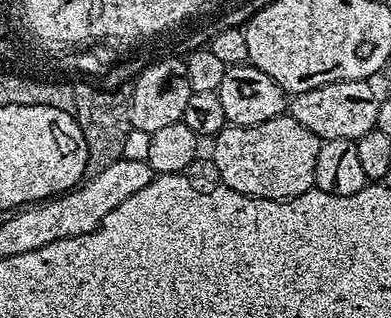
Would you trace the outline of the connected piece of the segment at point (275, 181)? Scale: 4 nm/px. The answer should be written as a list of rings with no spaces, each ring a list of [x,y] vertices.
[[[283,113],[278,118],[263,120],[263,124],[254,126],[230,126],[213,135],[213,166],[217,169],[220,185],[234,190],[240,194],[246,194],[252,198],[270,198],[276,202],[283,202],[290,198],[298,198],[303,192],[314,189],[315,160],[319,160],[319,148],[323,139],[315,136],[311,128],[303,128],[299,120]]]

